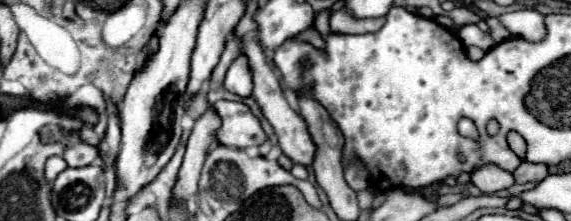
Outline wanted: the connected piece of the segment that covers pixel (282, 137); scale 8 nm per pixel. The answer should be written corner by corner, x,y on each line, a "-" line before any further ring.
249,40
249,42
243,44
241,52
249,58
249,66
251,66
251,72
253,72
253,84
255,84
255,88
253,88
253,98
259,102
263,116
265,116
265,118
269,120
269,124
273,126
273,130
275,130
275,134
277,134
277,138
279,138
281,150
283,150
295,164
309,166
309,164
313,162
313,158
315,158
315,150
317,150
317,148
315,148
315,142
313,142
313,138
311,138
311,134
309,134
309,130
307,130
307,124
305,124
303,116
297,114
297,112
287,104
287,100
285,100
285,96
283,96
283,90
281,90
281,84
279,84
279,78
277,78
277,76
273,74
273,70
267,66
265,54
263,54
261,46

